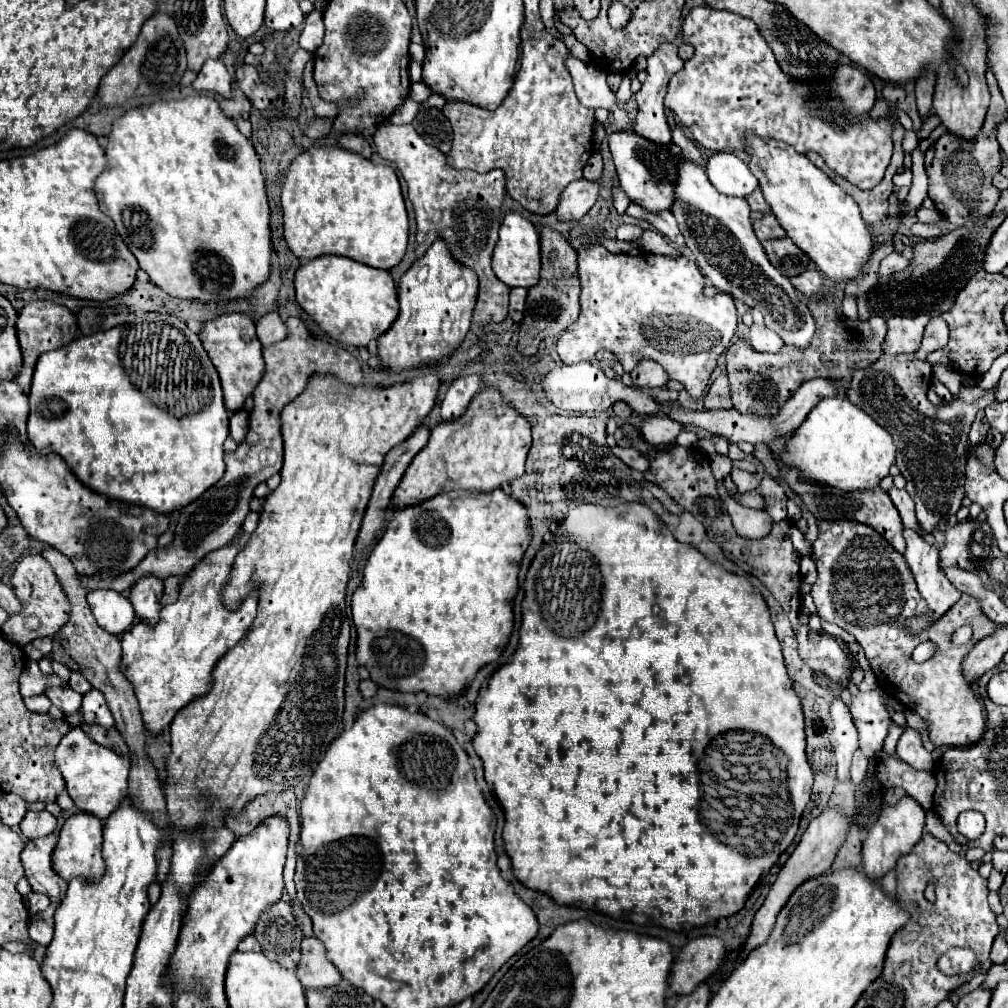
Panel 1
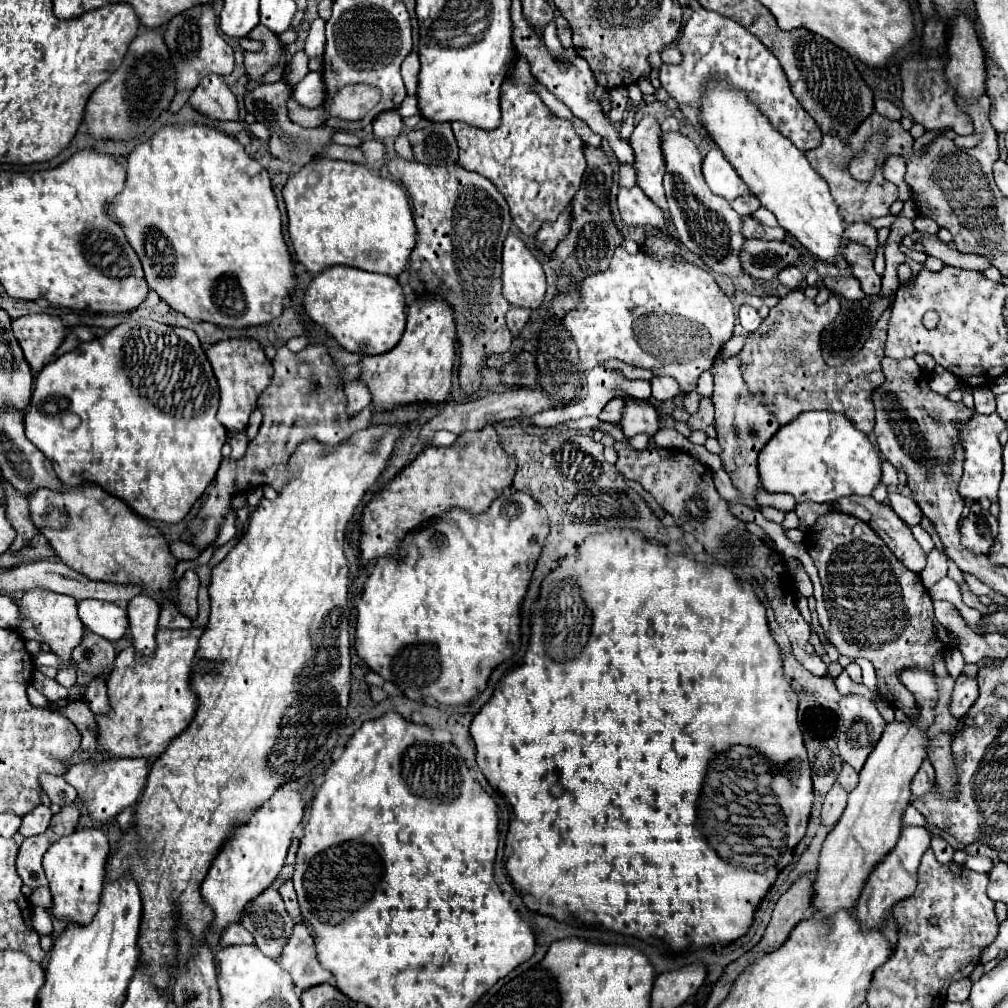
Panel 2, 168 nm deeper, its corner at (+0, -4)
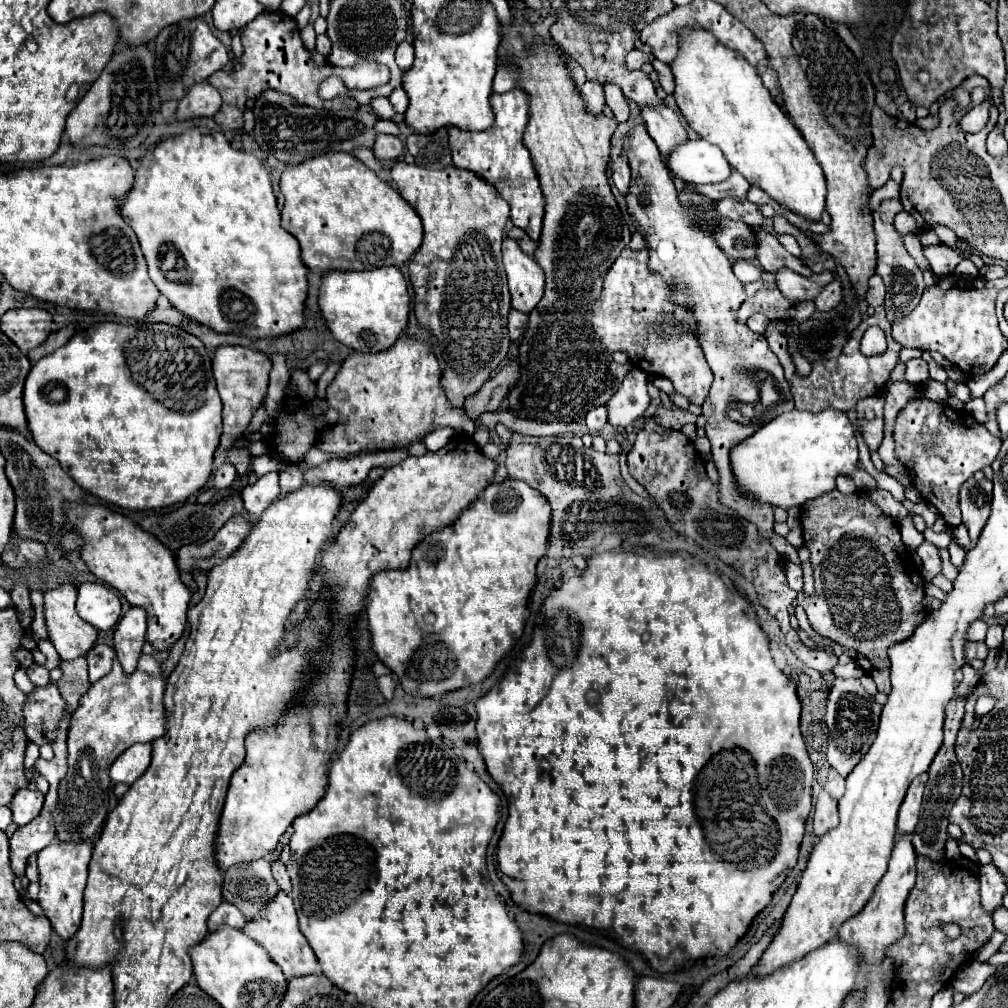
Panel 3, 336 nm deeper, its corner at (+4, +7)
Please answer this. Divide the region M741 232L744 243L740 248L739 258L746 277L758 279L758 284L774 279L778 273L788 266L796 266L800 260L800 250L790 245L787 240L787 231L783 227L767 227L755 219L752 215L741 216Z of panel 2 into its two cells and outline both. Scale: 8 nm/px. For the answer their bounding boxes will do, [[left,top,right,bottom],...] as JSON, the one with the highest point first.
[[741,215,787,240],[739,239,800,284]]

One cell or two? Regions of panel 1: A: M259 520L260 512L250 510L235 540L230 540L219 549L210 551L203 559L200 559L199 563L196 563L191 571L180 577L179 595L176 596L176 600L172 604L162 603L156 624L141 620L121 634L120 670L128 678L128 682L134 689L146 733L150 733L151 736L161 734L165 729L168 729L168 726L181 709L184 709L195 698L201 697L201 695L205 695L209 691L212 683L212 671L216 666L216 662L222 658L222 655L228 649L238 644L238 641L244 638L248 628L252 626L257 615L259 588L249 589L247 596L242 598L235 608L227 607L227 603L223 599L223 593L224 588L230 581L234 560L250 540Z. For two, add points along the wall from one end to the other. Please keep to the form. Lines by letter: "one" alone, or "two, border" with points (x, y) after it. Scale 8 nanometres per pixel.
A: one

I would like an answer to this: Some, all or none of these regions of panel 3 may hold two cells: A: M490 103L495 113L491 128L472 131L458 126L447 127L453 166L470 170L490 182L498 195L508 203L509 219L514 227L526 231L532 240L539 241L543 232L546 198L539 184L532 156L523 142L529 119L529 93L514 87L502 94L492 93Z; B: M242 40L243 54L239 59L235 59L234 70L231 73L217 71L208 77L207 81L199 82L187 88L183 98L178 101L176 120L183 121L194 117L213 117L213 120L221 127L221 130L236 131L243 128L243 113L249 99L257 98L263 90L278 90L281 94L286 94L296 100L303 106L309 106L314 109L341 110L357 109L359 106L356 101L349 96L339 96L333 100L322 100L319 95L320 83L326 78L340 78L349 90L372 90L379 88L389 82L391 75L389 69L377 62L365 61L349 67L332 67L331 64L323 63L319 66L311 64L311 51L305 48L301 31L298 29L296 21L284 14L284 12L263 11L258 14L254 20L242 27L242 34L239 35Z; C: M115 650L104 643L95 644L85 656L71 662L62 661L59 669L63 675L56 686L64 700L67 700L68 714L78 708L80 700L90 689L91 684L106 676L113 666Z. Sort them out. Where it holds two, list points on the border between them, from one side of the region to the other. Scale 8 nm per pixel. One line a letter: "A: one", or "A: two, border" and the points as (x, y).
A: one
B: two, border (206, 81), (220, 94), (222, 101), (221, 106), (213, 117)
C: two, border (86, 657), (88, 680), (91, 683)

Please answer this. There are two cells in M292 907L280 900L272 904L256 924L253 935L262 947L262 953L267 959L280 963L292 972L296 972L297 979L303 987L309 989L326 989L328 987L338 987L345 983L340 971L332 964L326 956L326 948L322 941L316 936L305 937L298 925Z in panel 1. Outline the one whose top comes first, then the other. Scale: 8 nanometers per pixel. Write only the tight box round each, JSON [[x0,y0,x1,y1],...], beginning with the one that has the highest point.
[[253,900,305,972],[295,936,345,989]]

